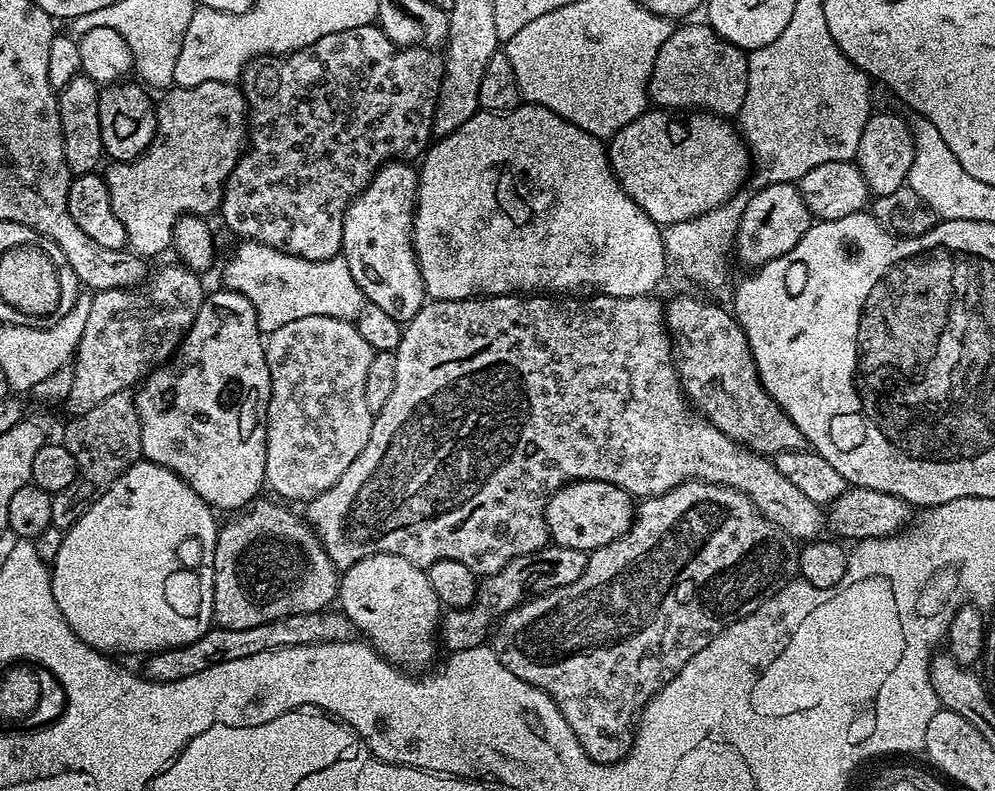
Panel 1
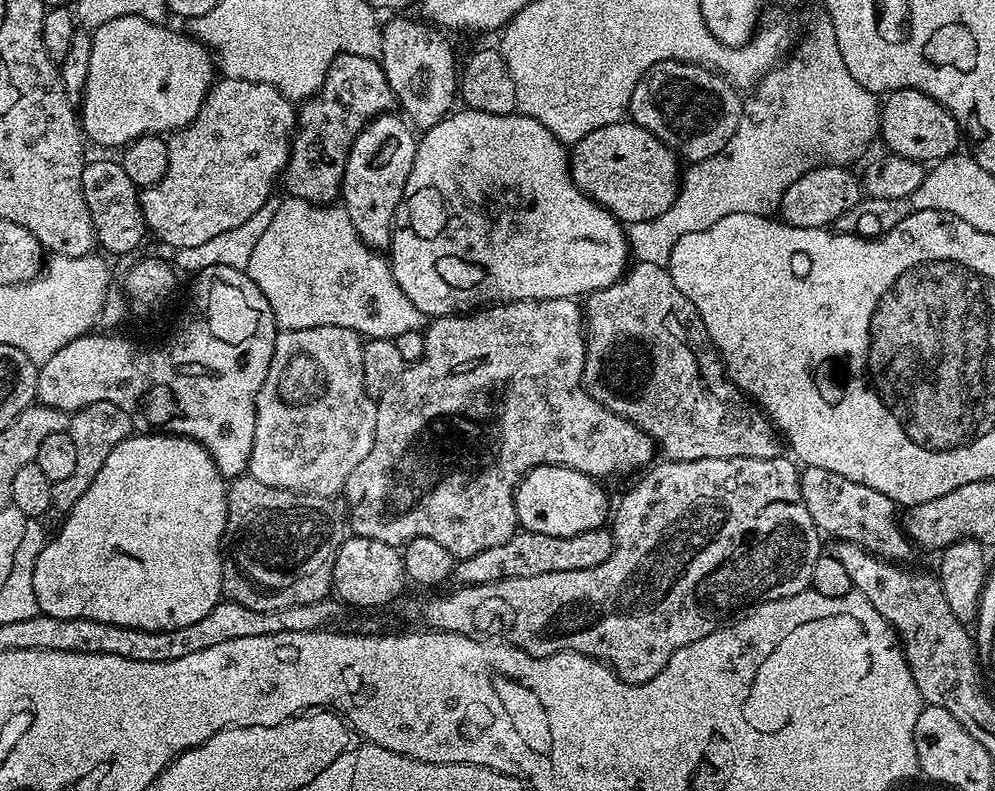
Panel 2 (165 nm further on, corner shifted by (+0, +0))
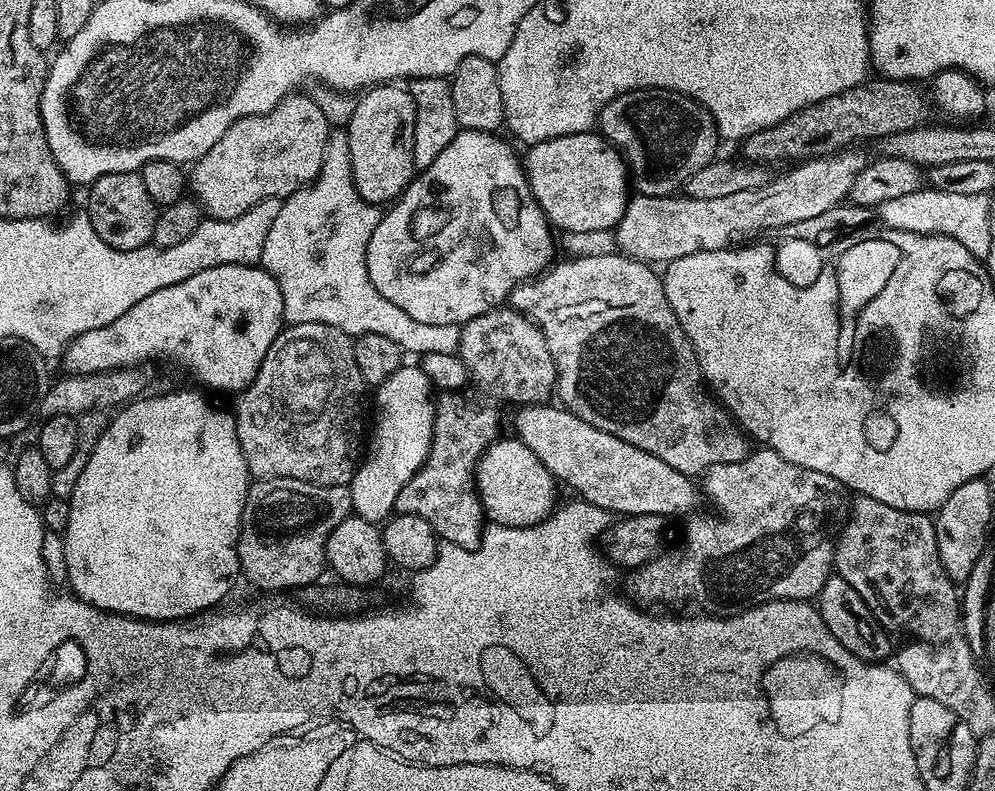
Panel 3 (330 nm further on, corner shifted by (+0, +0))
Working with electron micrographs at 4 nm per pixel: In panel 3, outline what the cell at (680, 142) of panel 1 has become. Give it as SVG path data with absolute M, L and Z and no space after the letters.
M599 131L550 138L525 152L522 163L528 185L553 229L561 233L615 229L628 206L630 177L624 155Z

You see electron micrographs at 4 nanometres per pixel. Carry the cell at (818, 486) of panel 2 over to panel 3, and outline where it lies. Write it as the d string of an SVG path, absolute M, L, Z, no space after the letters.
M857 495L856 501L852 504L852 517L844 524L844 529L834 540L834 572L846 580L862 596L869 607L877 613L885 612L888 616L880 616L880 627L885 630L891 630L893 633L904 631L909 632L909 637L926 644L942 644L946 640L951 640L953 636L961 631L960 626L960 606L962 603L961 593L957 585L942 570L942 558L938 558L938 538L936 537L936 525L931 515L923 512L911 512L910 510L898 510L894 506L886 506L886 502L878 502L878 498Z

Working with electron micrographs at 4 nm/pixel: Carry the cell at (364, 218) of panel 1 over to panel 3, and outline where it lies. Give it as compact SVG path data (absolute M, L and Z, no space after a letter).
M396 82L377 84L361 96L364 97L353 106L348 120L352 181L367 204L384 206L403 194L417 171L414 166L414 98L407 87Z

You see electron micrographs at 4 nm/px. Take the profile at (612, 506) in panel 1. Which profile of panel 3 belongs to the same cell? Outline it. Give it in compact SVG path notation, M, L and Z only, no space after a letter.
M497 438L480 456L474 473L476 493L480 495L485 517L493 525L502 528L533 528L557 507L558 481L542 464L538 455L520 439L504 439Z

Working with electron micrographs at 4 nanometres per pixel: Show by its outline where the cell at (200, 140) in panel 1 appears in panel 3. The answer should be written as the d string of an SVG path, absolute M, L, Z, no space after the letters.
M293 94L284 97L276 106L266 114L258 114L257 116L244 116L238 122L234 122L234 126L230 126L226 130L226 134L222 134L222 138L218 138L218 142L214 142L214 146L210 146L210 150L206 150L206 154L202 154L202 158L195 161L190 168L190 192L201 209L211 219L229 220L230 218L238 218L242 214L246 214L246 210L253 208L258 202L262 202L266 198L287 198L295 194L299 188L307 188L321 172L325 171L324 155L328 152L328 116L311 100L308 96L300 96L304 94Z

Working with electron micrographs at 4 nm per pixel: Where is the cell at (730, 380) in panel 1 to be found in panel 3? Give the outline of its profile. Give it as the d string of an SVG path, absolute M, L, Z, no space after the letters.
M623 254L564 258L561 264L553 263L538 278L515 288L510 304L540 326L556 367L555 395L584 422L654 454L691 478L707 472L710 466L742 462L748 456L750 440L744 429L702 387L694 346L670 310L661 273L653 265Z

